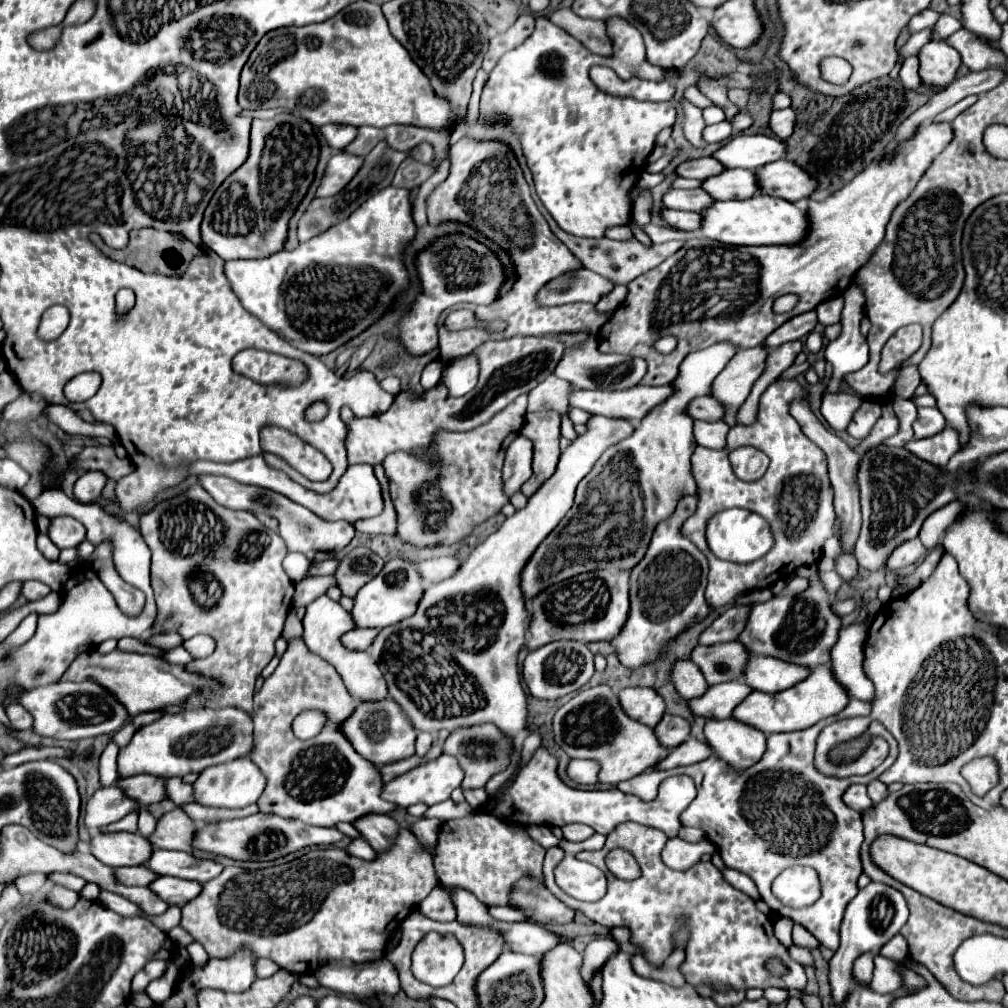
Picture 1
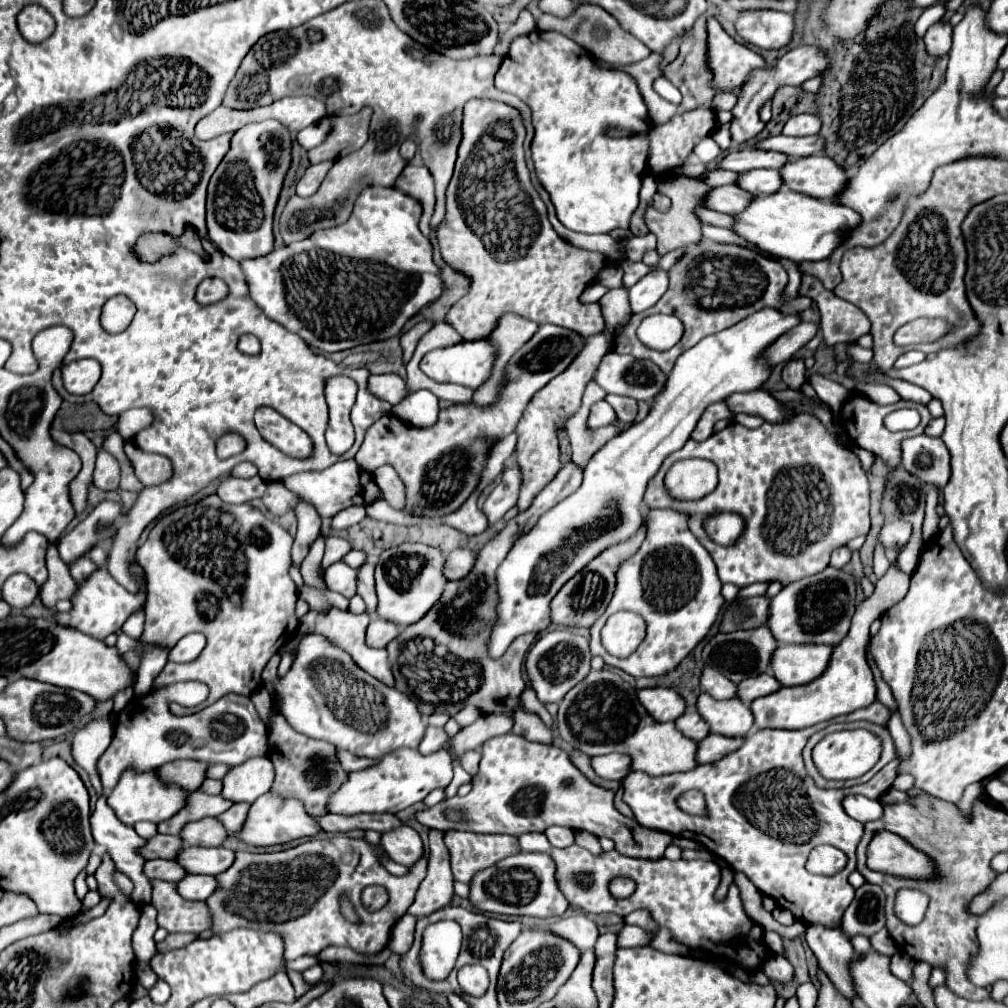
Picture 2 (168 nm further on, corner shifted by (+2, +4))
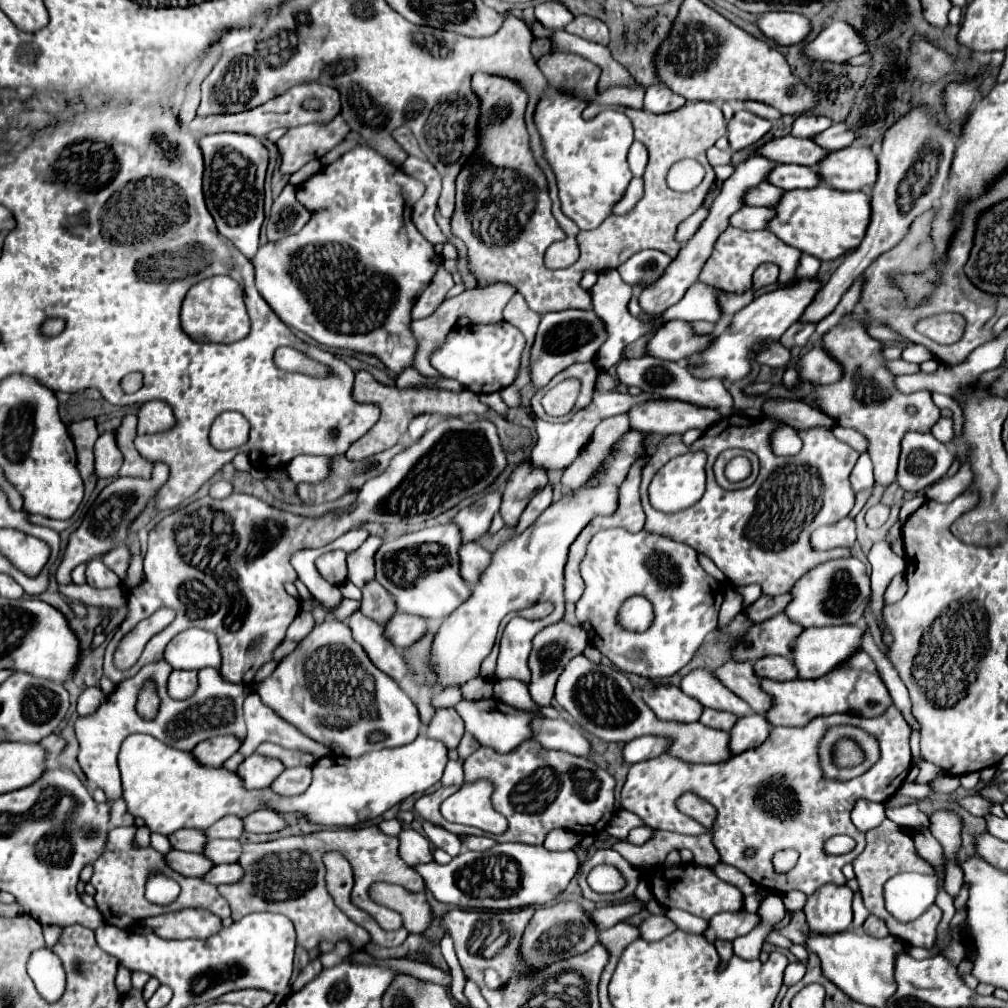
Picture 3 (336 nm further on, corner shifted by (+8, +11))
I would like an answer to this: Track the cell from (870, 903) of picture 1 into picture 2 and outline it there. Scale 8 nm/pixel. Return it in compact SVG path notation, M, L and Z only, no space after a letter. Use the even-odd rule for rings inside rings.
M865 882L855 890L855 898L843 914L841 926L845 934L851 938L855 934L871 936L885 926L885 894L879 886Z

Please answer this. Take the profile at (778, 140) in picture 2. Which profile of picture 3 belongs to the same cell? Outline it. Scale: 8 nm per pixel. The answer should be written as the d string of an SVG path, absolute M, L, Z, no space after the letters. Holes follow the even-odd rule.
M835 123L829 129L825 129L823 133L811 137L811 141L827 151L837 151L837 149L849 147L855 141L855 133L849 131L843 123Z

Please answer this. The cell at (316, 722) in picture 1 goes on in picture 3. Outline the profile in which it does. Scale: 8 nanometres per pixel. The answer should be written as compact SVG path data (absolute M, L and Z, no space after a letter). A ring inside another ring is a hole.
M327 619L319 623L299 645L287 655L277 669L263 681L257 683L255 689L265 705L269 705L275 713L279 713L285 721L295 725L307 737L331 745L337 755L345 757L361 757L371 751L379 751L385 747L399 747L415 741L419 735L421 719L415 703L407 697L407 693L383 671L379 671L365 651L353 641L351 629L335 619Z

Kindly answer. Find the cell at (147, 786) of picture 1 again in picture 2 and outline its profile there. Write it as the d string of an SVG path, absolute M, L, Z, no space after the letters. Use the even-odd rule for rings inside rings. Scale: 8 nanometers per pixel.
M175 760L161 766L157 772L165 782L175 782L185 790L199 790L203 780L207 778L209 764L199 760Z

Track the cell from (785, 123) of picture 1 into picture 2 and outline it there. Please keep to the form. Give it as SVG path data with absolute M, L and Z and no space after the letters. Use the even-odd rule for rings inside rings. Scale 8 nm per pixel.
M799 114L799 116L793 116L787 120L783 134L785 136L813 136L813 134L819 134L819 130L821 130L819 116Z

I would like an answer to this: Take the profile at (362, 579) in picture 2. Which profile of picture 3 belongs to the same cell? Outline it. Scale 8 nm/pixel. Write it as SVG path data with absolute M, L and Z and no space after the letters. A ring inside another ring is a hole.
M367 581L361 587L361 591L363 591L361 611L373 621L383 625L395 613L395 603L391 601L391 595L377 581Z

